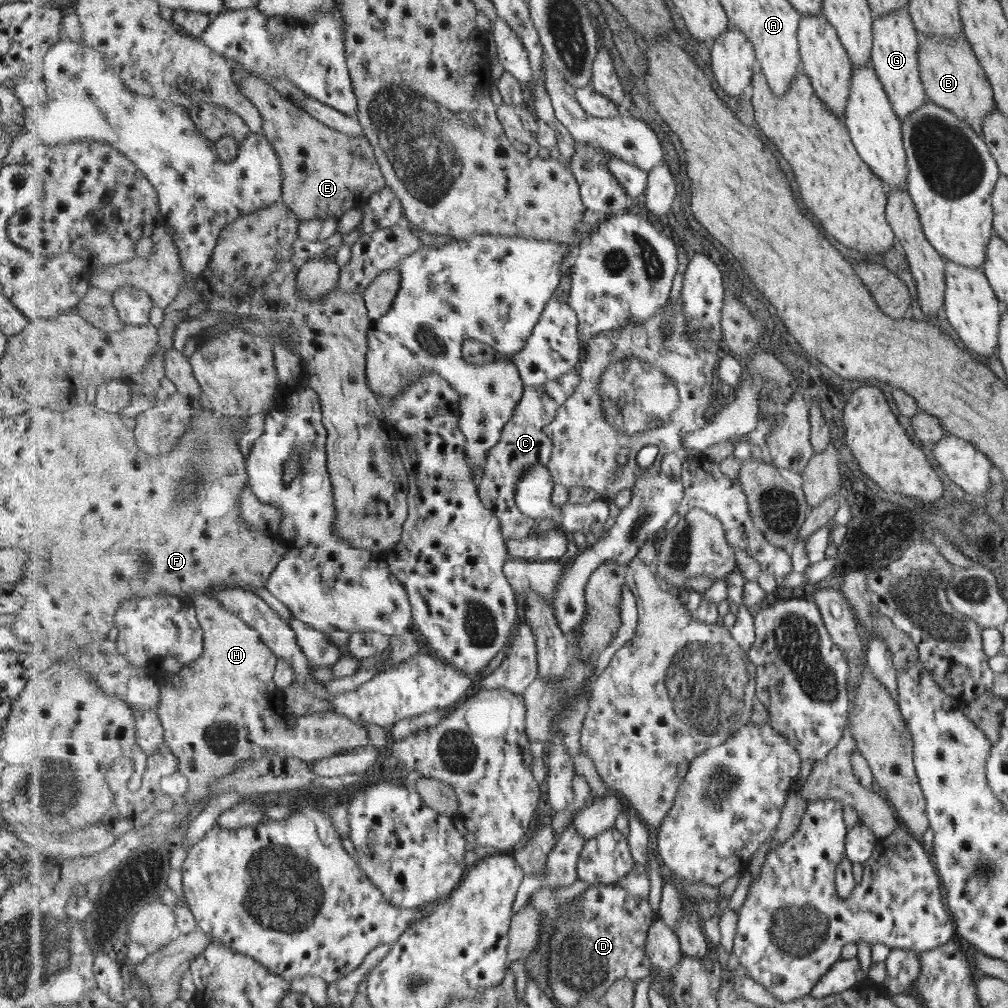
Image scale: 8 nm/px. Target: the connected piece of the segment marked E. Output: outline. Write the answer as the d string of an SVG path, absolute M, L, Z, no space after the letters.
M251 74L245 81L239 84L239 90L243 95L253 101L263 115L263 135L267 135L270 144L274 146L285 173L282 200L284 200L293 212L304 220L317 220L317 218L338 219L351 209L360 209L371 200L374 195L382 188L387 188L387 177L382 173L378 158L366 136L351 136L345 132L335 130L323 121L317 120L311 116L301 106L282 96L279 90L271 86L264 79L257 78Z

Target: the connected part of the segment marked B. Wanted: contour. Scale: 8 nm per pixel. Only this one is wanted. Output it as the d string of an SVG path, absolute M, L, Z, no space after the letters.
M963 32L955 37L923 37L918 34L917 38L918 69L926 97L933 104L961 117L981 135L982 119L994 110L993 90Z

